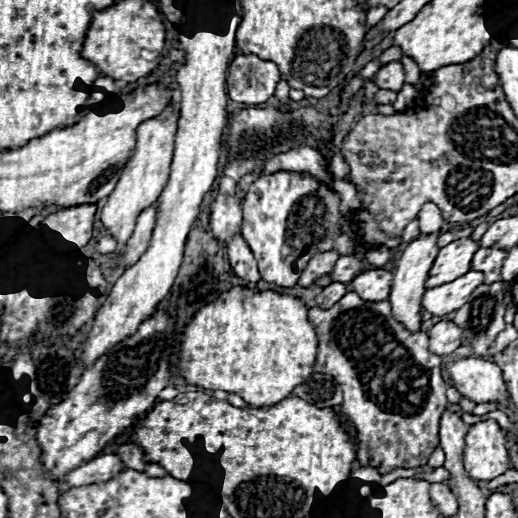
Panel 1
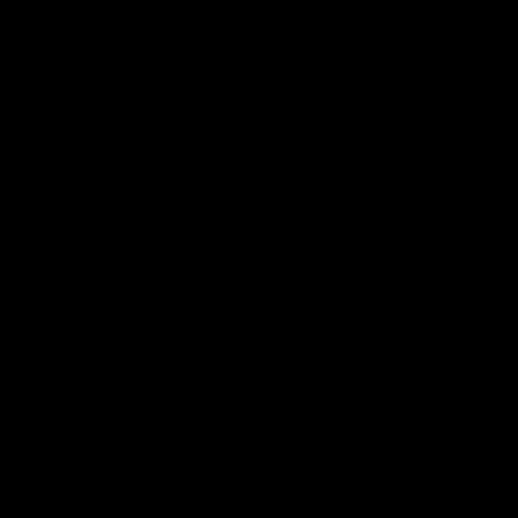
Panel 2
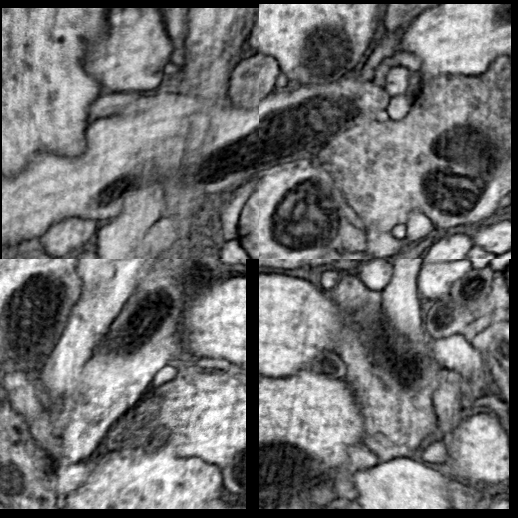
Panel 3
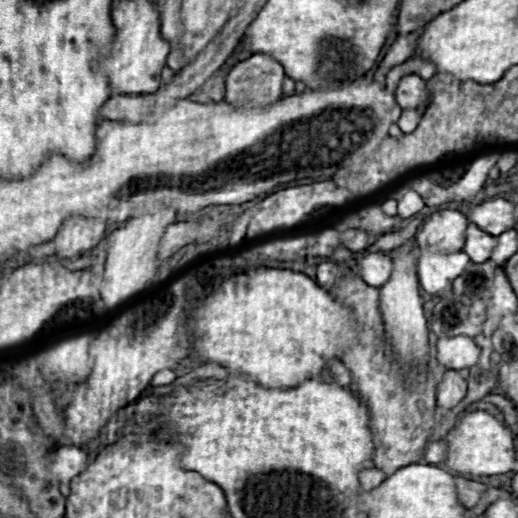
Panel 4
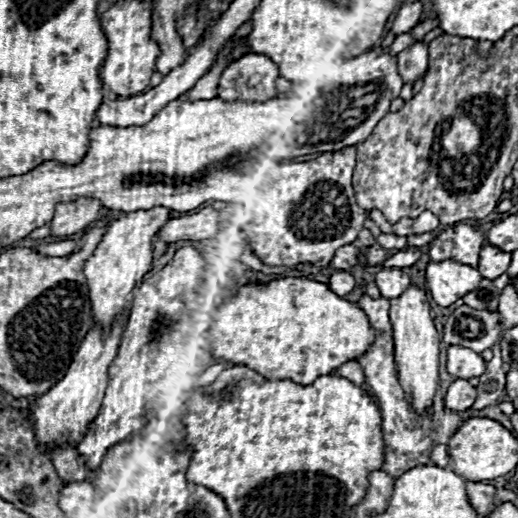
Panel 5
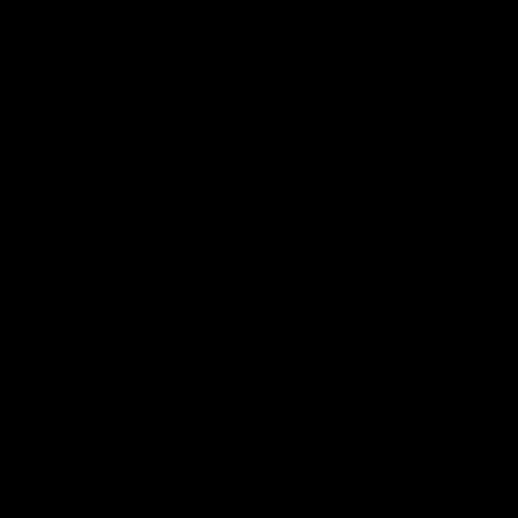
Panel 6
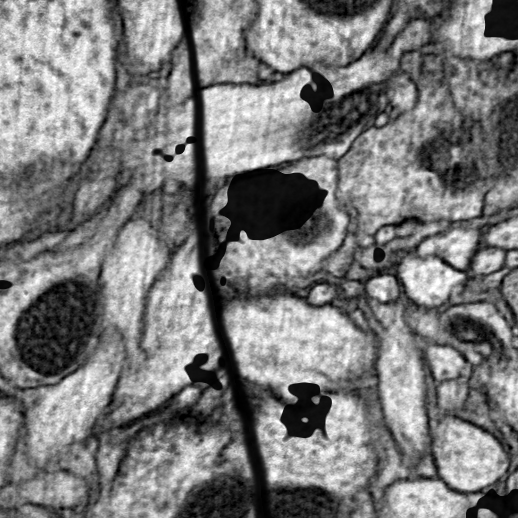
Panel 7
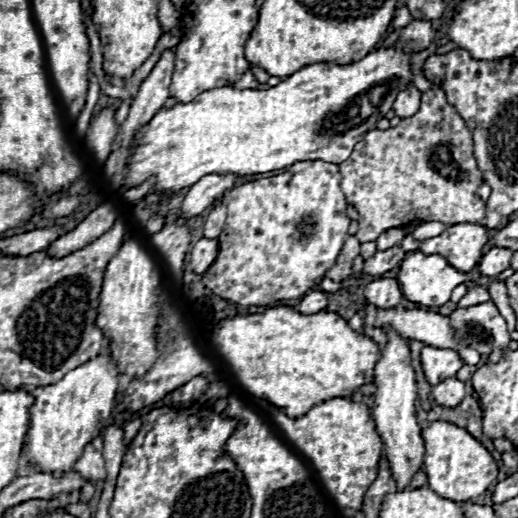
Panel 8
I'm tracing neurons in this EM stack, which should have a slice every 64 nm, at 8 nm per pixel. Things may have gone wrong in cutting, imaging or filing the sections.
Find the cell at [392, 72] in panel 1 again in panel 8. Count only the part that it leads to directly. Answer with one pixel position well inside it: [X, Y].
[408, 101]

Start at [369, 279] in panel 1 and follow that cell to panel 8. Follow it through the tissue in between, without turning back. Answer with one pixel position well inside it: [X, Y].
[385, 293]

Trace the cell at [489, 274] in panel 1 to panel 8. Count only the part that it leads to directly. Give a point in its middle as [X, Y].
[494, 262]

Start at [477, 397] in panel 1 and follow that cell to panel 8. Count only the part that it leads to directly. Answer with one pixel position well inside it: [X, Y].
[439, 365]

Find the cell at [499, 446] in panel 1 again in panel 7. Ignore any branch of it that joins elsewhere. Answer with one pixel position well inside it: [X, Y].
[470, 459]

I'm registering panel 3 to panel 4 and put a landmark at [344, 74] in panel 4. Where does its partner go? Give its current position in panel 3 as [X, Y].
[333, 67]

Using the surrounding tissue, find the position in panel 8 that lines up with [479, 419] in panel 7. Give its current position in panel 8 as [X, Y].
[472, 425]

